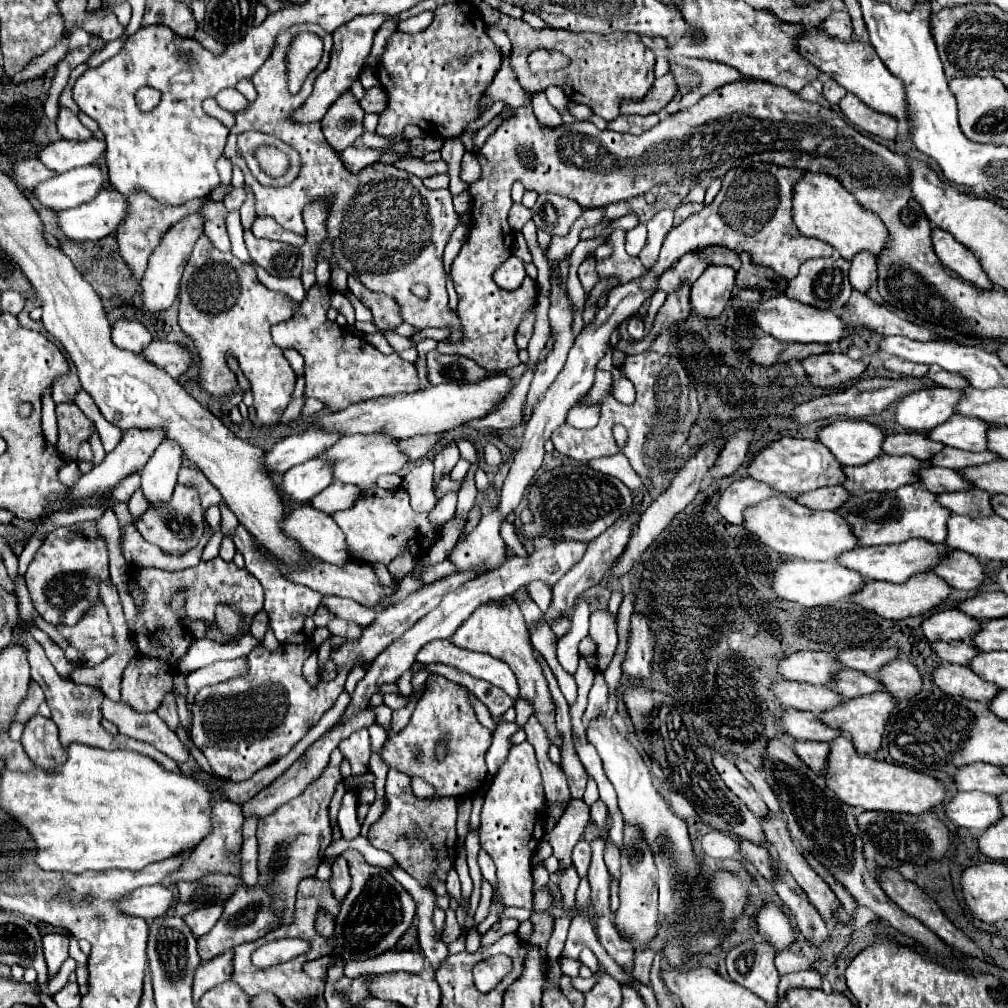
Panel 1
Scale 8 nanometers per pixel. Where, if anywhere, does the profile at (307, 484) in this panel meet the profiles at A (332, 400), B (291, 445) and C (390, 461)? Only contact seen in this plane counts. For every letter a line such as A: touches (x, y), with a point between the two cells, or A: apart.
A: apart
B: touches (297, 464)
C: touches (328, 465)

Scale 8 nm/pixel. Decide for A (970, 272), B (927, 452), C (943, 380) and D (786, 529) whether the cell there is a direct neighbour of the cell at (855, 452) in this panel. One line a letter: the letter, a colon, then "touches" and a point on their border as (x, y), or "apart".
A: apart
B: touches (883, 442)
C: apart
D: apart

